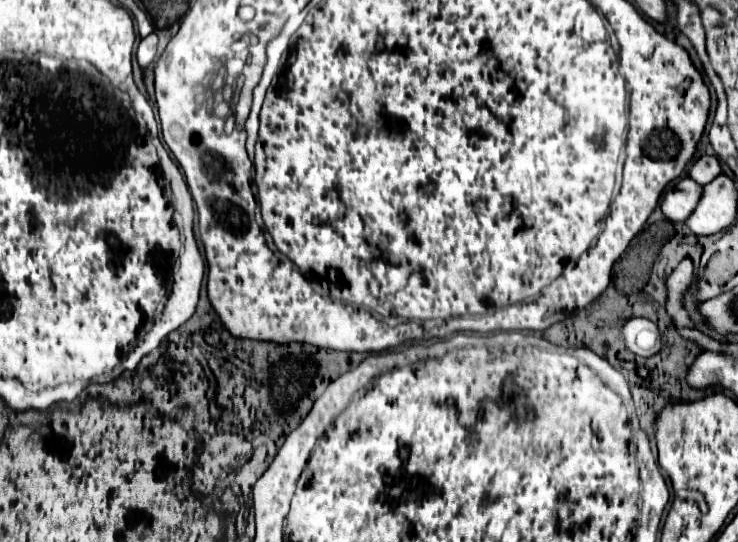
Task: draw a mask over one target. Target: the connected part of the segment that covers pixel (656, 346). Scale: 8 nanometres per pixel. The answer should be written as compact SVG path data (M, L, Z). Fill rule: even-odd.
M644 317L630 319L624 325L622 335L624 335L626 347L640 357L652 357L662 349L660 327L650 319L644 319Z

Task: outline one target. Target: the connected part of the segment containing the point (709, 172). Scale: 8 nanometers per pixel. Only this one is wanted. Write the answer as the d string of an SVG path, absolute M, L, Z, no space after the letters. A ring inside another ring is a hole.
M704 155L700 157L688 171L688 175L698 181L700 185L706 185L708 181L716 179L720 175L720 159L716 155Z

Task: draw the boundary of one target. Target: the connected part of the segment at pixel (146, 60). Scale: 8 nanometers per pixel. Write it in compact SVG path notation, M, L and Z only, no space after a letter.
M150 33L148 37L144 37L144 39L140 41L136 57L138 57L138 63L140 63L142 69L148 67L148 65L152 65L154 57L156 57L156 45L158 45L158 37L156 37L156 33Z

